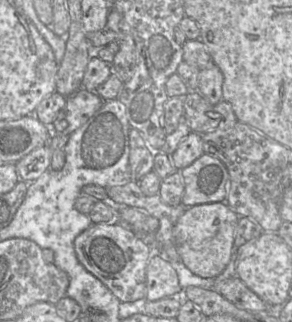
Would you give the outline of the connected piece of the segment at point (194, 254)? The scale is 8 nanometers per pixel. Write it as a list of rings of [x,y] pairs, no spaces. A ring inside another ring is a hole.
[[[226,202],[188,207],[173,228],[176,250],[182,263],[196,276],[215,278],[227,267],[232,254],[239,215]]]

